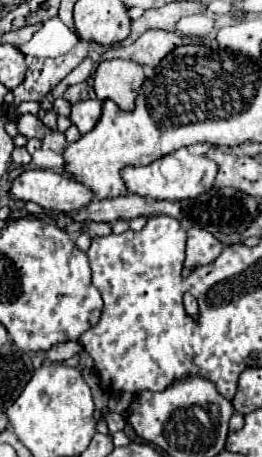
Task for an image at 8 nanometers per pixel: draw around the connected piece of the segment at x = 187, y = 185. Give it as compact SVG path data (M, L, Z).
M180 148L172 154L162 156L160 160L148 164L148 166L128 166L122 170L122 180L128 188L130 194L138 194L142 198L152 198L152 200L170 200L170 202L180 202L188 198L200 196L204 190L208 190L214 182L214 176L218 172L218 166L206 158L206 156L194 156L186 148Z

